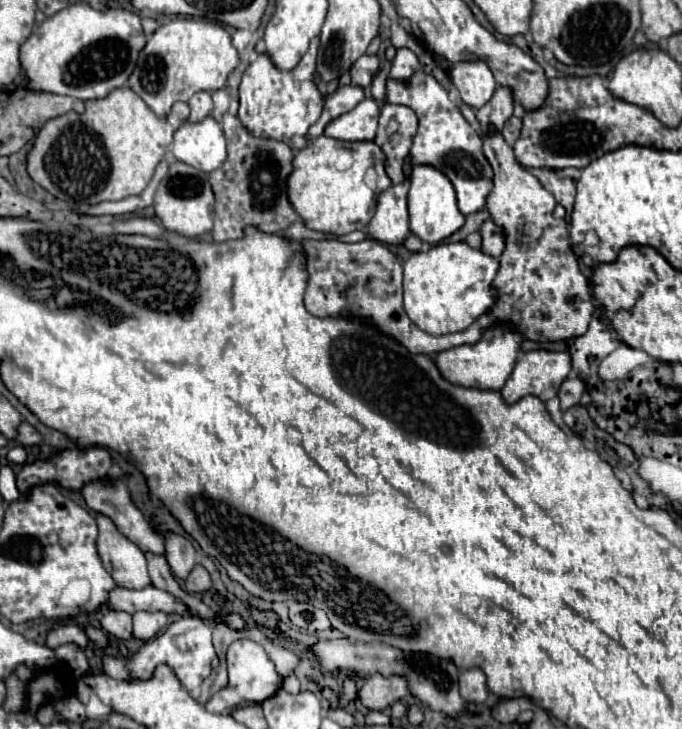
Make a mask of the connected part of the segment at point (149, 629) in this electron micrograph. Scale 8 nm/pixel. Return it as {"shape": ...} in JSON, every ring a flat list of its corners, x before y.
{"shape":[[135,612,133,614,133,636,147,642,155,638,167,626,165,612]]}

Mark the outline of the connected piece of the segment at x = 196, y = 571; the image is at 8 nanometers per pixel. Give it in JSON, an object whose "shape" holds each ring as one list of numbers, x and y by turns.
{"shape":[[197,564,193,568,193,572,189,574,189,578,185,580,185,586,187,586,187,592,191,592,191,594,203,594,203,592,211,590,211,576,203,566]]}

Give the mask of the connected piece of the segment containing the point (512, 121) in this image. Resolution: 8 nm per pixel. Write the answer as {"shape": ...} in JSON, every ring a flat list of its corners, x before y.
{"shape":[[511,116,511,118,507,120,507,124,505,124,505,128,503,128,501,134,503,134,505,142,507,142,509,146,513,146,513,144,517,142,519,134,521,134,521,120,515,118,515,116]]}

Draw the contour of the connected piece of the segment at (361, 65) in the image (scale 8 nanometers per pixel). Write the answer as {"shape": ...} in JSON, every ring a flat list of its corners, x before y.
{"shape":[[361,56,353,66,351,66,351,84,369,88,373,76,379,70,379,58,377,56]]}

